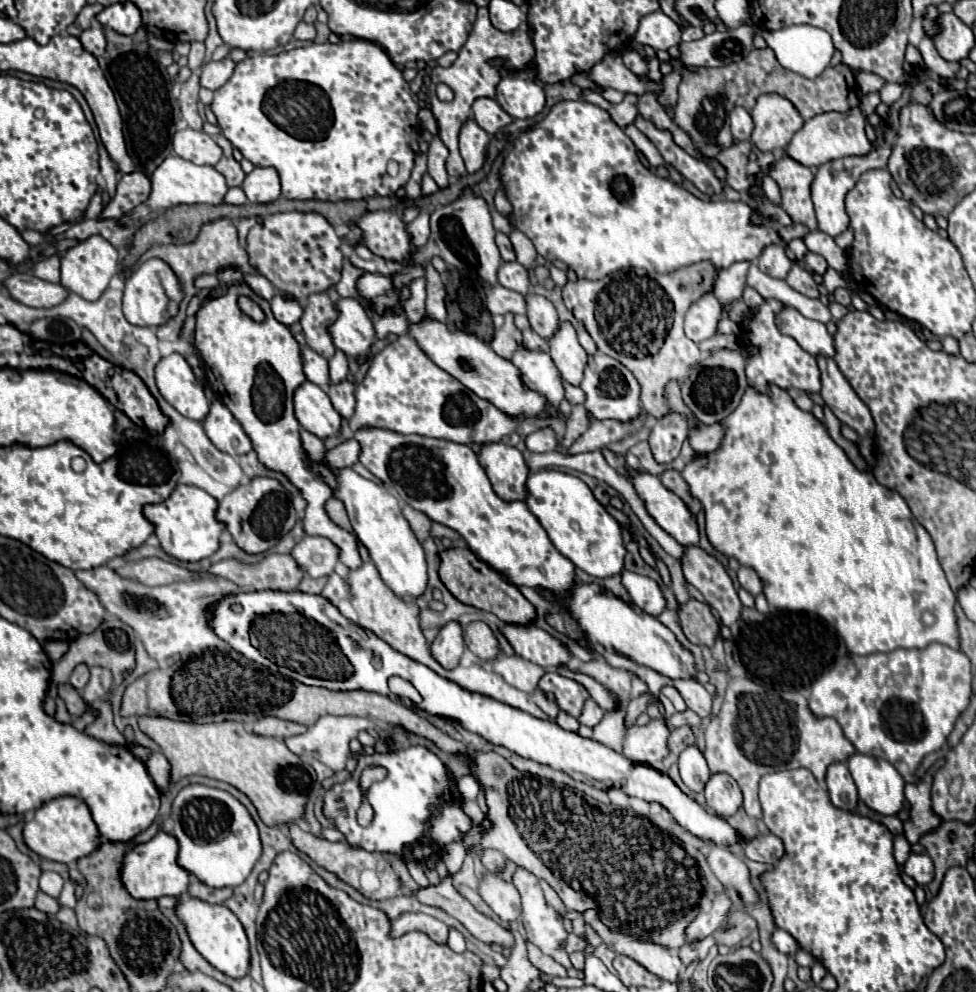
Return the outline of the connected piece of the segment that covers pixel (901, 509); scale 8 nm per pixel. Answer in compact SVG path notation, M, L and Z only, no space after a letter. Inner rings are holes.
M748 387L738 409L730 417L726 417L722 421L722 425L726 427L726 437L722 441L722 447L708 455L696 455L696 459L684 467L682 479L688 483L692 495L704 505L706 533L708 533L710 543L724 555L736 557L740 561L740 565L748 565L758 573L770 607L784 611L806 611L806 613L814 613L814 615L826 619L838 631L838 635L844 639L846 649L852 655L872 655L876 651L890 653L894 649L924 649L930 643L942 643L952 649L960 649L960 629L958 629L958 619L954 613L956 595L946 581L944 569L940 567L932 537L914 519L906 501L898 493L876 483L876 477L870 471L856 469L854 463L846 457L846 453L830 439L824 425L820 421L816 421L812 413L802 413L794 405L792 397L778 387L772 387L770 395L760 395L756 389ZM924 611L934 613L934 617L936 617L934 625L926 627L922 623Z

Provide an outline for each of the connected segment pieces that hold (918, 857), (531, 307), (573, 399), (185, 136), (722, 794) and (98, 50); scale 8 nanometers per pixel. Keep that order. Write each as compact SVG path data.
M910 853L904 863L904 873L908 873L918 885L928 885L934 879L934 863L926 853Z
M530 293L526 297L526 303L528 303L528 321L530 321L532 329L542 339L548 341L554 335L554 329L558 329L558 325L560 325L554 305L546 297L540 297L534 293Z
M565 381L563 382L565 398L570 401L570 403L582 403L582 401L584 401L584 393L582 393L582 389L580 389L580 387L572 387L572 385L568 385Z
M184 129L172 137L174 153L186 161L194 161L196 165L216 165L222 157L222 149L216 141L204 131Z
M726 773L712 775L706 783L706 805L722 817L734 815L742 807L742 793L738 783Z
M90 27L80 35L80 41L84 45L84 49L88 53L92 53L94 57L100 57L106 53L106 37L104 31L100 27Z

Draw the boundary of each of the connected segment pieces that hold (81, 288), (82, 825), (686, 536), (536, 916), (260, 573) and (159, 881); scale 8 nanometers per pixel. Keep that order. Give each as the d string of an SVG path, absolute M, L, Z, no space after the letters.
M94 235L94 237L78 243L76 247L72 247L72 249L68 249L64 253L60 273L62 273L62 281L60 283L68 291L78 293L80 297L84 297L88 301L96 301L108 289L110 279L118 273L118 251L104 237Z
M58 797L48 803L44 803L40 809L36 809L34 819L26 821L24 825L24 843L42 859L58 861L58 863L72 863L80 857L90 855L98 845L98 829L92 821L92 815L84 801L76 797Z
M626 467L630 481L634 483L640 499L644 501L648 513L656 519L656 523L670 533L682 545L696 545L700 541L698 523L690 509L684 505L680 497L668 491L658 477L648 473L634 473Z
M518 867L516 873L514 873L514 885L516 885L516 889L518 889L520 895L522 895L522 921L524 921L524 927L526 927L526 931L528 931L528 941L534 943L536 947L540 947L546 955L550 955L550 957L556 959L560 965L564 965L566 969L572 971L572 963L570 963L570 959L568 959L568 953L564 951L568 933L566 933L562 921L558 919L556 911L546 903L544 893L542 893L542 889L540 889L540 885L538 885L538 879L536 879L532 873L528 873L528 871L524 871L524 869Z
M268 555L258 565L242 565L236 559L224 559L210 567L212 573L234 581L242 591L294 591L304 577L290 555Z
M160 831L148 843L142 843L142 845L132 847L124 855L122 869L120 869L120 879L122 879L124 889L134 899L160 899L164 895L174 895L174 897L184 895L186 889L188 889L190 873L184 871L176 863L176 855L178 855L178 841L172 835L164 833L164 831Z

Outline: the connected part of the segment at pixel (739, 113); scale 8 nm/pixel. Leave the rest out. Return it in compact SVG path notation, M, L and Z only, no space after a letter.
M736 107L730 113L730 121L732 121L732 135L734 135L736 141L750 139L750 133L754 129L754 123L752 123L750 113L744 107Z

